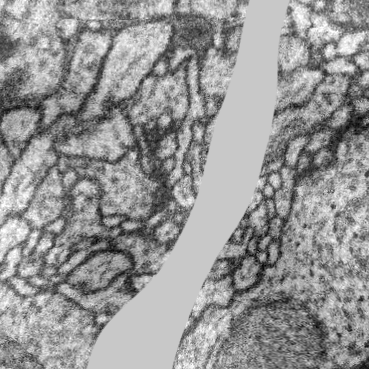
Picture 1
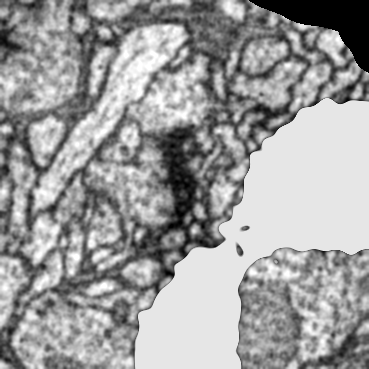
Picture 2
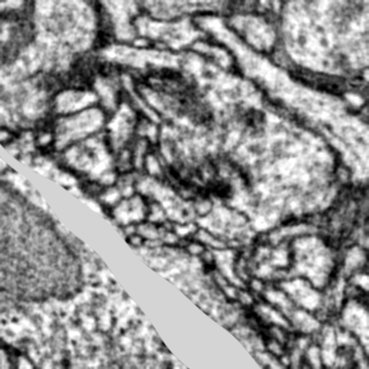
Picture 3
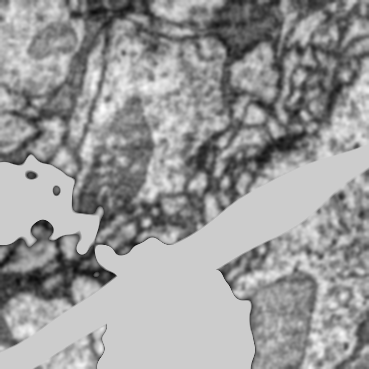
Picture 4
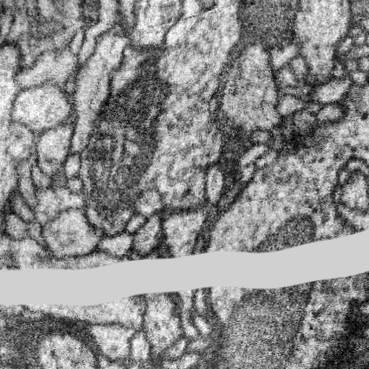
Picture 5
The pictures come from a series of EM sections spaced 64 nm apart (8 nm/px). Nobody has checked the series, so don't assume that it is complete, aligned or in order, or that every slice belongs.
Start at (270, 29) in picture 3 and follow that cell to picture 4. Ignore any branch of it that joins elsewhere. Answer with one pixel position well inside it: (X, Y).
(52, 127)

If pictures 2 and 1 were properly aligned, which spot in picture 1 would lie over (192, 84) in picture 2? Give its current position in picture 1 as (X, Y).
(179, 80)

